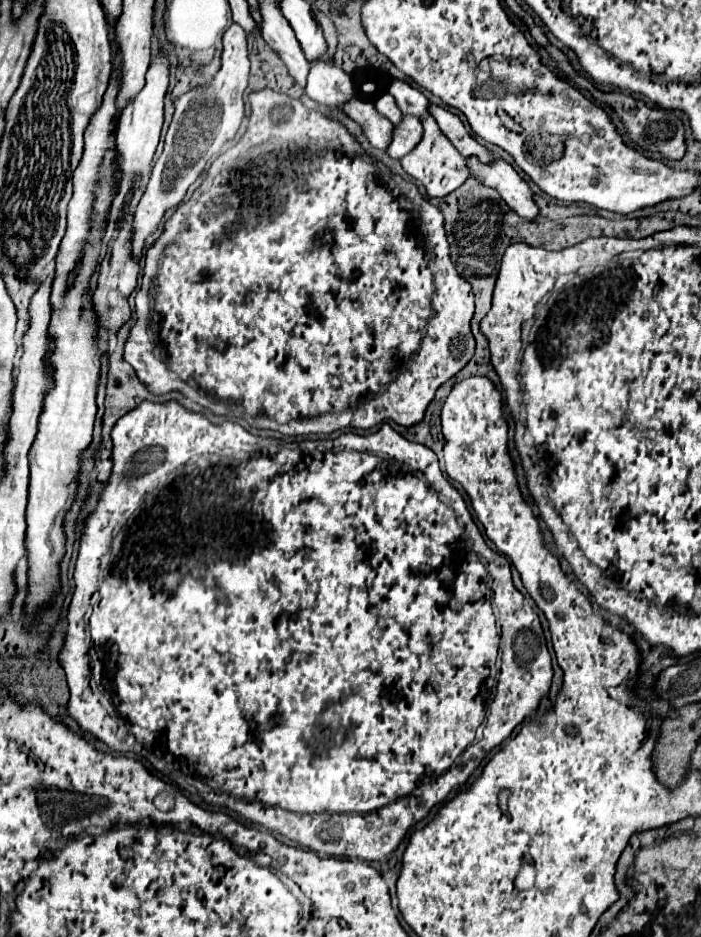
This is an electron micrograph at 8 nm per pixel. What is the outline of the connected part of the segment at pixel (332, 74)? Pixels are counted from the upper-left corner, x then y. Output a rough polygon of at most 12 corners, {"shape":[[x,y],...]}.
{"shape":[[331,62],[311,64],[305,92],[333,110],[355,98],[351,78]]}

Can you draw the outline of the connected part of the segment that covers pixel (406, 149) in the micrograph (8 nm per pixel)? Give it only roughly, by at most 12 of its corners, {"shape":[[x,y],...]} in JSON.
{"shape":[[403,116],[387,154],[401,160],[423,138],[421,120]]}

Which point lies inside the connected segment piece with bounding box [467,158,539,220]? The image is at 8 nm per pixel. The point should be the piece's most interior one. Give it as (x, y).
(498, 174)

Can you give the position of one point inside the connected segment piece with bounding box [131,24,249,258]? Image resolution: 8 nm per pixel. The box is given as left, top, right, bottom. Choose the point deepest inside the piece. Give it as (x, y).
(205, 118)

